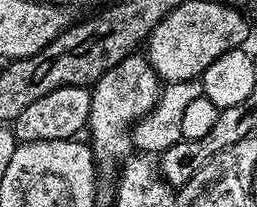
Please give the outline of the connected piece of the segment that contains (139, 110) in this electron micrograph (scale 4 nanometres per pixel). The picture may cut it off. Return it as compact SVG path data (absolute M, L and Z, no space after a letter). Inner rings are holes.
M141 54L123 58L92 85L87 140L93 149L93 159L98 165L116 165L134 151L129 129L152 110L158 96L161 95L162 87L156 70Z

